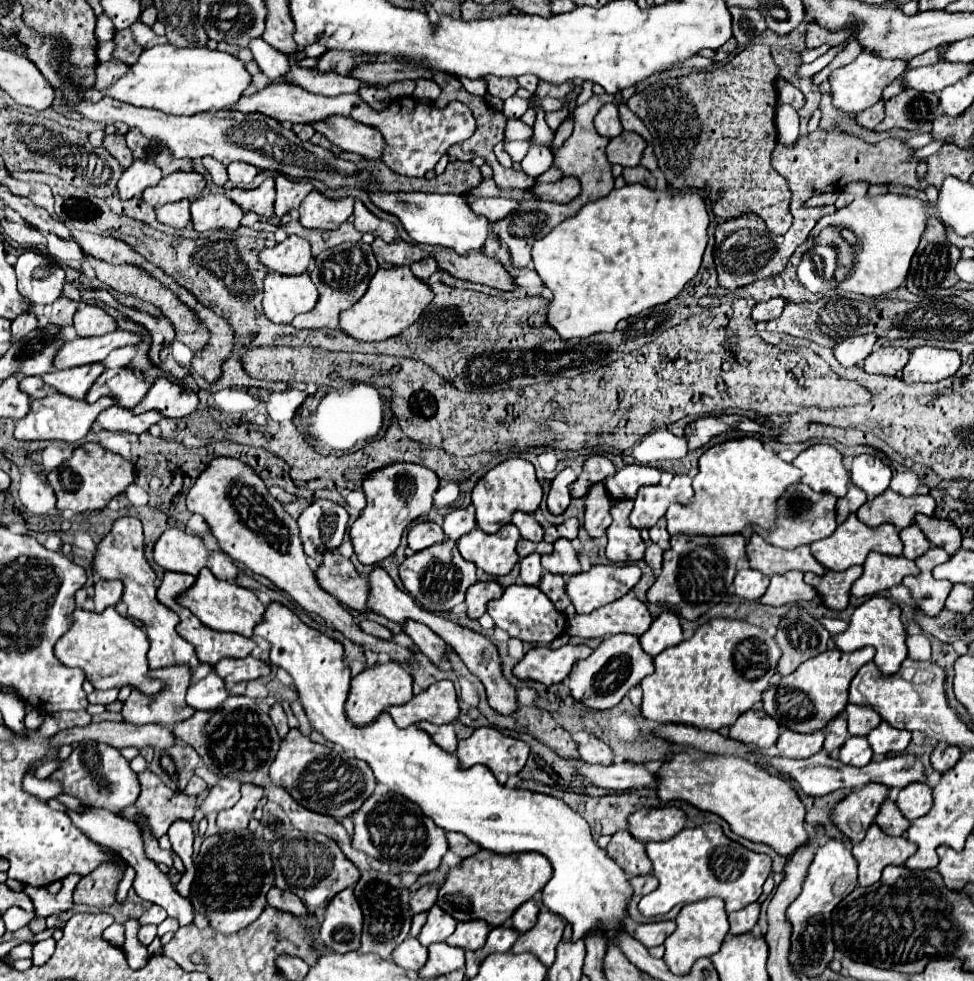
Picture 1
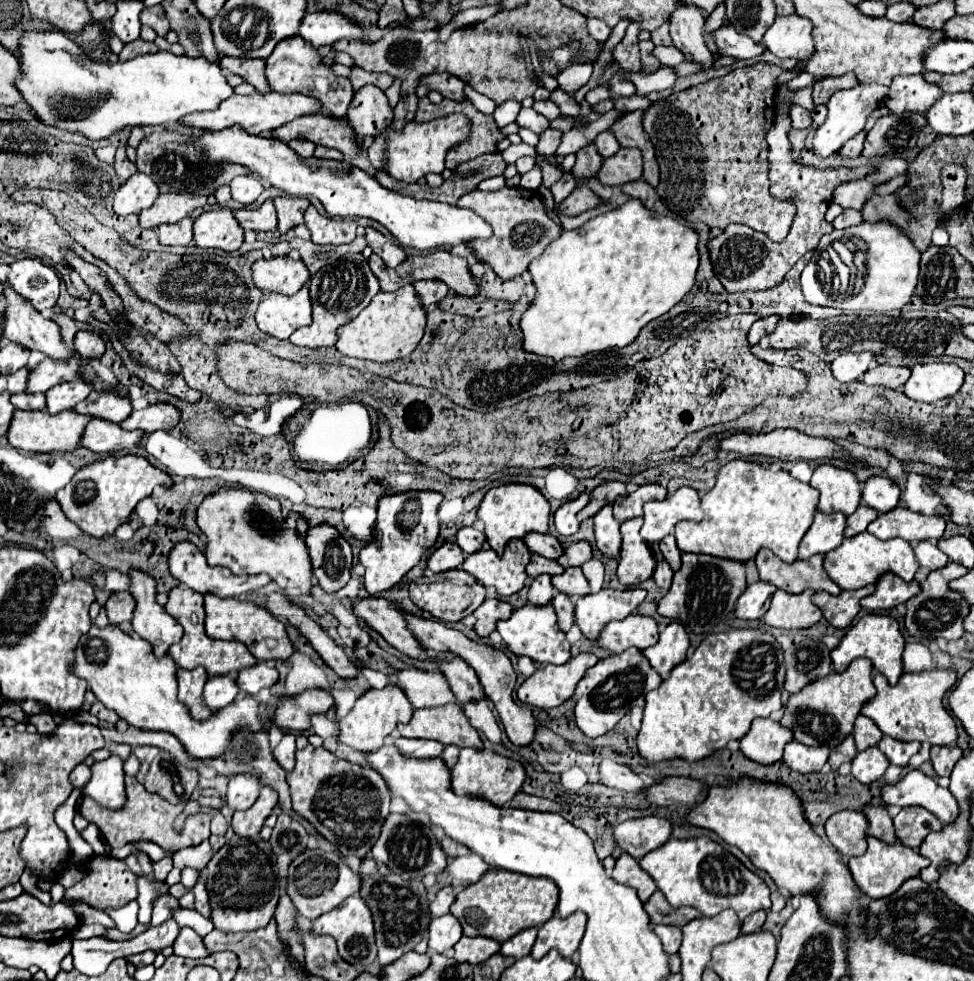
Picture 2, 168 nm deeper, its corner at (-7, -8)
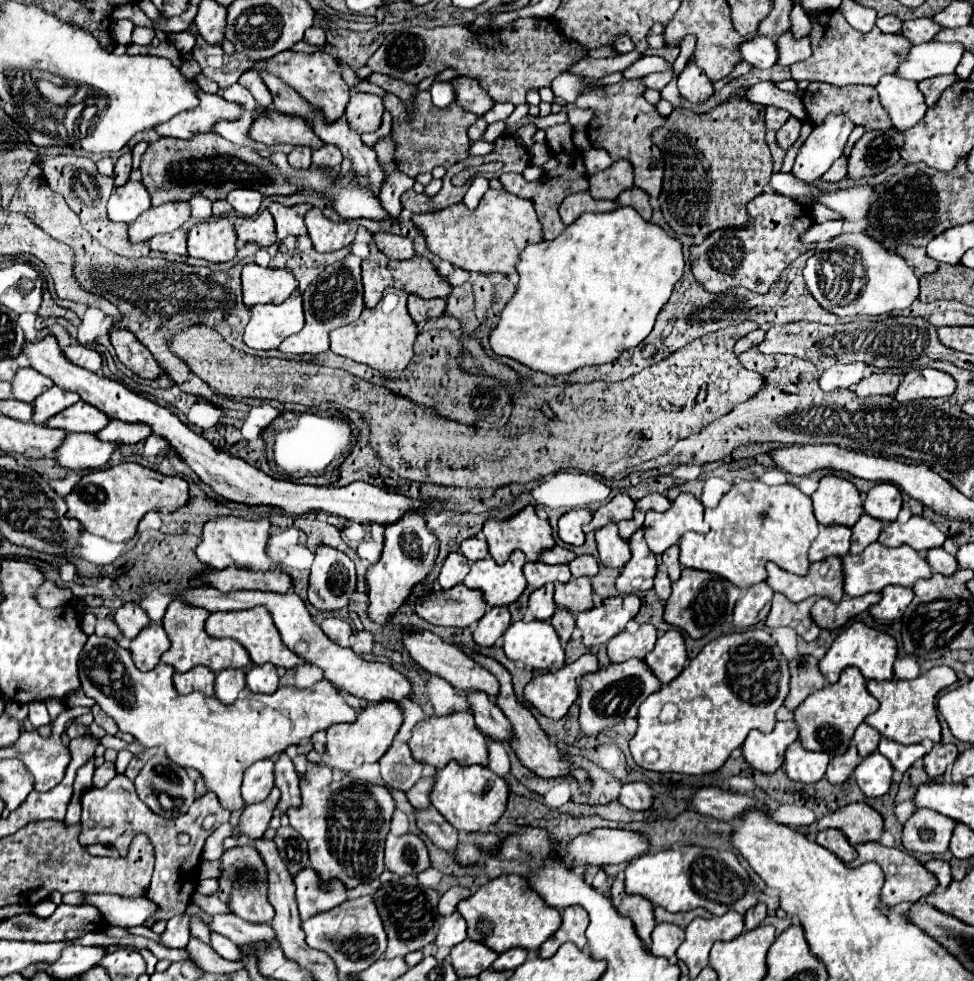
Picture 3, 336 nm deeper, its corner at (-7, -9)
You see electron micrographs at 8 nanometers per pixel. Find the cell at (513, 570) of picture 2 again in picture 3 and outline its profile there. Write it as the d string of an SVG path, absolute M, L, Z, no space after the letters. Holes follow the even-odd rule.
M514 550L510 560L502 566L492 558L476 560L472 562L464 584L480 590L490 606L508 606L510 602L518 600L526 588L526 578L522 574L524 564L526 556L520 550Z

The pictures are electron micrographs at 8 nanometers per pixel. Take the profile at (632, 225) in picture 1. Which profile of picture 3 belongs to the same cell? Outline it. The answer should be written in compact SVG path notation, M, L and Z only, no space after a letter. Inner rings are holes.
M618 206L612 212L588 212L556 240L528 246L518 262L518 274L518 290L492 330L490 346L500 356L510 356L532 370L556 376L570 374L582 366L612 362L624 350L638 346L652 332L658 312L670 300L676 282L680 282L684 254L682 242L672 238L662 226L646 222L632 206Z

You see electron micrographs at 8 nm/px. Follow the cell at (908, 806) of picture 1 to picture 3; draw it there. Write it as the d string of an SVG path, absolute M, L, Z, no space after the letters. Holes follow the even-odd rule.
M920 808L904 824L902 846L908 852L942 854L948 850L952 830L954 830L952 818L928 808Z

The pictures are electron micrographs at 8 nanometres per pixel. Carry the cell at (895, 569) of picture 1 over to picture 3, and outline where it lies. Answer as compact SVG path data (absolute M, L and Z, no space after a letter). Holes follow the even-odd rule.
M886 586L882 590L882 600L872 604L868 612L872 614L872 618L876 618L880 622L892 622L904 614L904 610L912 602L912 598L914 598L912 588Z

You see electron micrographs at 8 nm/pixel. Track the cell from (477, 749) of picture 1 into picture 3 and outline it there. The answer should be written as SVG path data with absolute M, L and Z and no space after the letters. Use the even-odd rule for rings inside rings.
M448 762L438 774L436 784L430 794L432 806L456 828L468 832L486 832L490 824L498 822L508 806L510 788L504 778L494 774L488 766L460 766L458 762Z

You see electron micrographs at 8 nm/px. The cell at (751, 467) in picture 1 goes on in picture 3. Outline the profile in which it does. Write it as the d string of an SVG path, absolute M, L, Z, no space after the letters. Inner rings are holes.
M742 480L734 484L716 508L704 512L710 524L708 534L686 532L680 538L680 564L684 568L708 570L746 588L766 580L766 562L772 560L792 574L806 574L808 546L818 536L812 500L794 484L766 486L762 480Z

